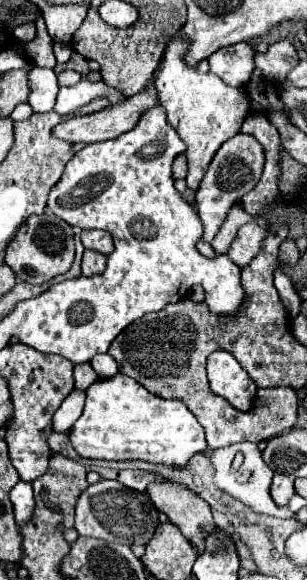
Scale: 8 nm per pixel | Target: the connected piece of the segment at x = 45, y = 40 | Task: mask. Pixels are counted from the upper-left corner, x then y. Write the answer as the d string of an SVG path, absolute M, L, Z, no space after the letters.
M42 16L38 17L37 23L38 39L33 39L25 44L26 53L34 65L53 69L56 65L53 53L54 42L47 32Z

